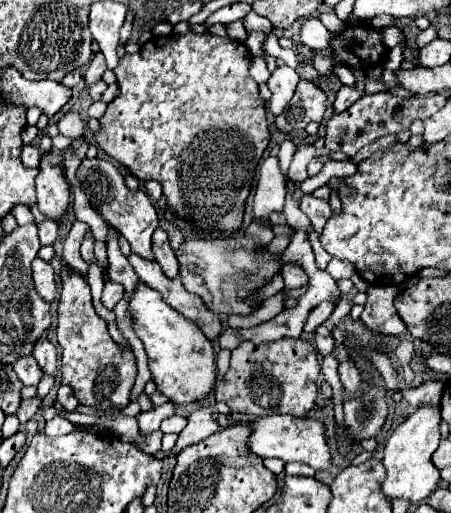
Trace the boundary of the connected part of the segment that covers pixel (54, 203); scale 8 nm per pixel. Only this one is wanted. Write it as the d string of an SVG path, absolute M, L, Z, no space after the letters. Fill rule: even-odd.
M59 149L41 155L37 175L37 205L47 219L59 221L69 205L69 183L63 177Z

